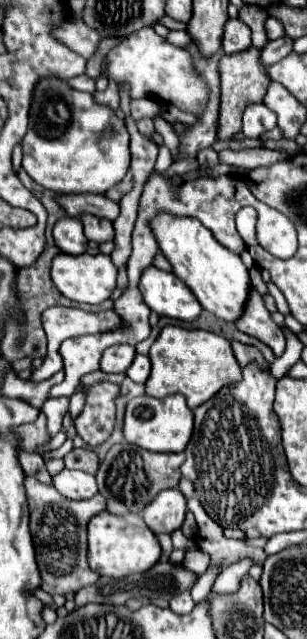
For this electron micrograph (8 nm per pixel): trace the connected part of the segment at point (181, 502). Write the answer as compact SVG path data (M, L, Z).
M166 489L162 491L150 505L144 509L146 525L156 533L172 533L180 529L184 515L186 515L186 497L180 489Z

